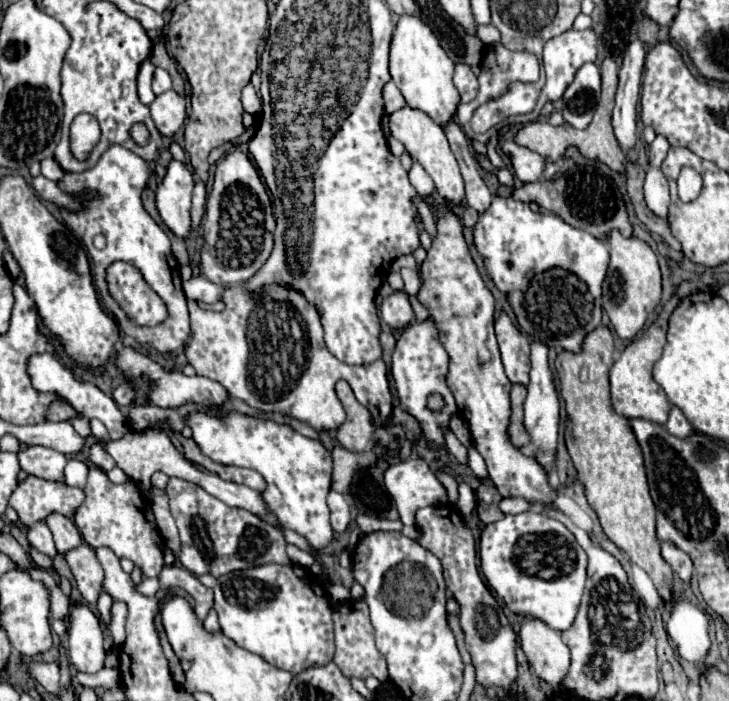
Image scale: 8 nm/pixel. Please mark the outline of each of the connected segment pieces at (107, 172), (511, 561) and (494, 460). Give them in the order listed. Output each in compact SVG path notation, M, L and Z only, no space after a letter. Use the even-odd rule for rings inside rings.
M112 146L98 160L96 168L92 168L88 172L82 172L82 174L66 172L64 178L58 184L60 184L60 188L64 188L72 196L76 192L84 190L84 188L90 188L90 190L96 192L96 198L92 198L88 202L80 202L80 204L84 204L84 216L68 216L68 212L62 212L64 222L86 244L88 258L92 262L92 274L94 274L96 288L98 288L100 298L106 304L106 308L114 314L120 330L126 336L136 338L140 344L150 344L158 352L164 354L164 352L172 352L172 350L184 346L184 342L190 336L190 320L188 320L186 296L182 292L180 268L178 268L178 264L172 256L170 240L164 234L164 230L150 218L150 214L144 210L142 200L140 200L140 194L146 188L148 178L150 178L148 164L144 160L140 160L140 156L136 156L134 152L130 152L122 146ZM96 234L102 234L106 238L106 248L102 248L102 250L94 248L92 240L94 240ZM118 260L128 262L134 268L138 268L142 272L146 284L166 302L170 316L164 324L158 324L154 328L138 326L132 318L128 318L128 314L110 296L108 284L106 284L106 268L112 262L118 262Z
M532 510L516 516L508 514L482 530L478 554L488 584L510 612L542 620L556 632L572 626L584 592L588 558L562 522Z
M438 206L438 234L428 250L428 258L420 266L422 288L418 300L428 308L440 328L440 340L450 354L448 388L452 390L458 410L468 422L474 448L486 460L490 478L494 480L502 498L524 498L530 504L552 506L556 500L556 488L550 486L546 470L534 456L522 454L512 446L508 436L510 424L510 380L504 374L500 350L494 336L494 298L478 274L478 268L468 252L468 244L462 234L460 218Z

